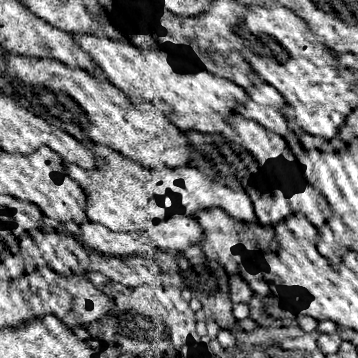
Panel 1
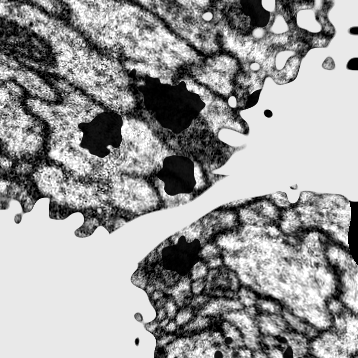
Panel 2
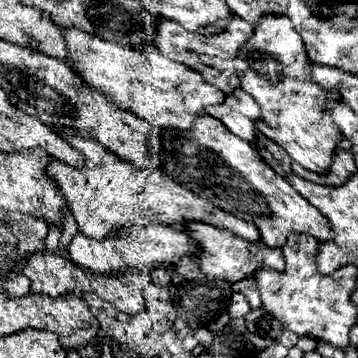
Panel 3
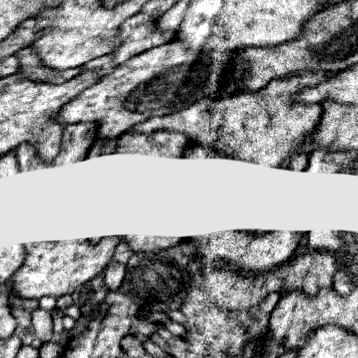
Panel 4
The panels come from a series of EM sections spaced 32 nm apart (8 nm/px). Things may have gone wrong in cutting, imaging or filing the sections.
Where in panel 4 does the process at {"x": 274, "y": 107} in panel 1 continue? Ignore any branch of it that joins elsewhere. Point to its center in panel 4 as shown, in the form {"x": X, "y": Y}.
{"x": 138, "y": 37}

